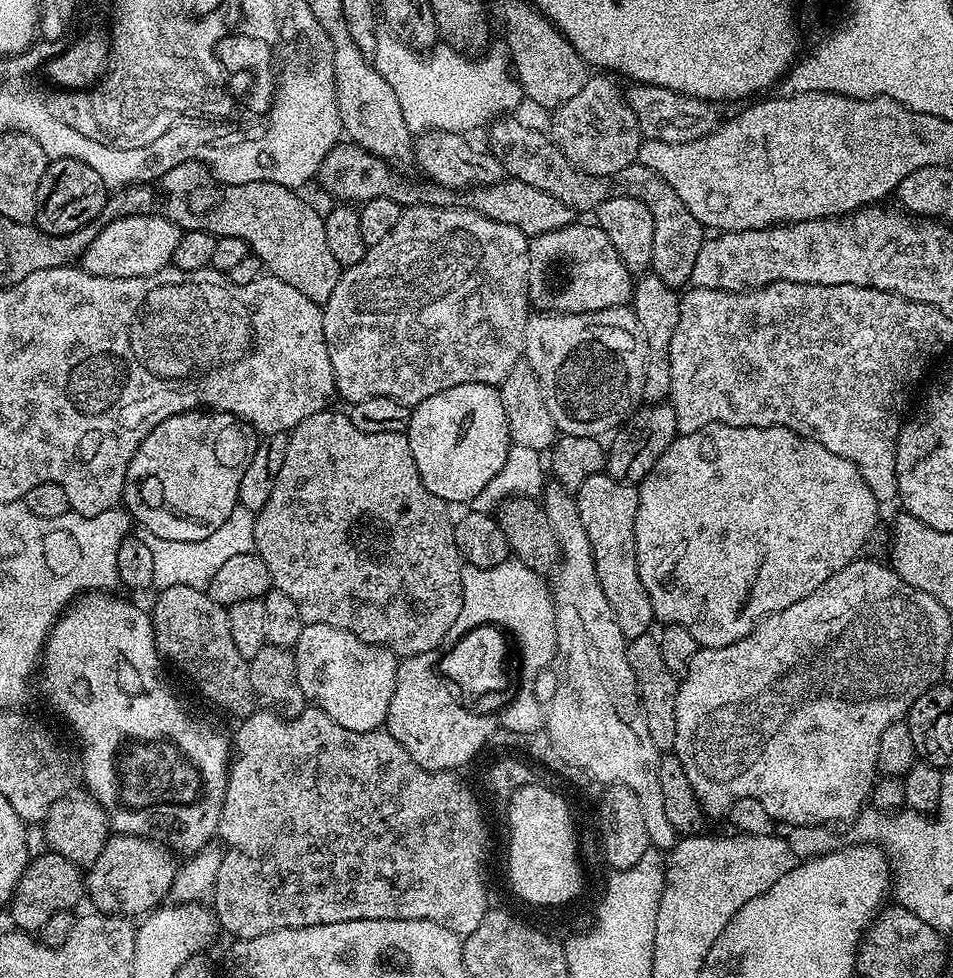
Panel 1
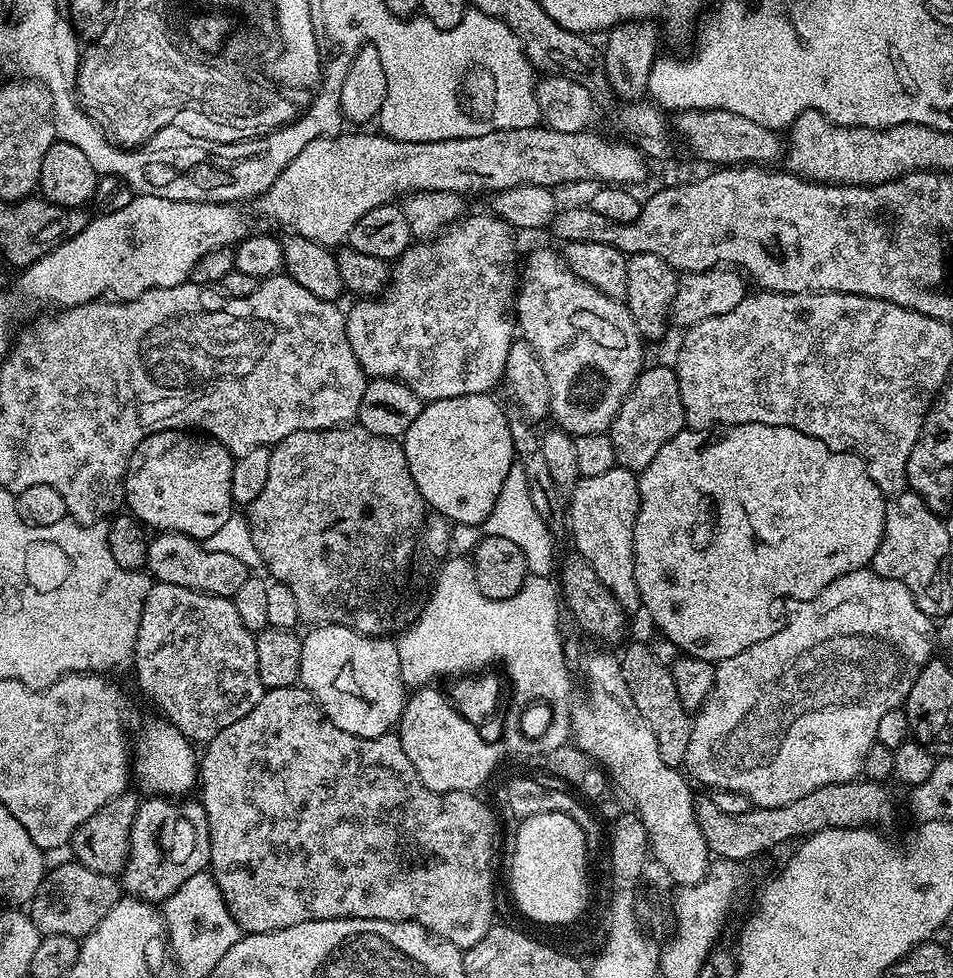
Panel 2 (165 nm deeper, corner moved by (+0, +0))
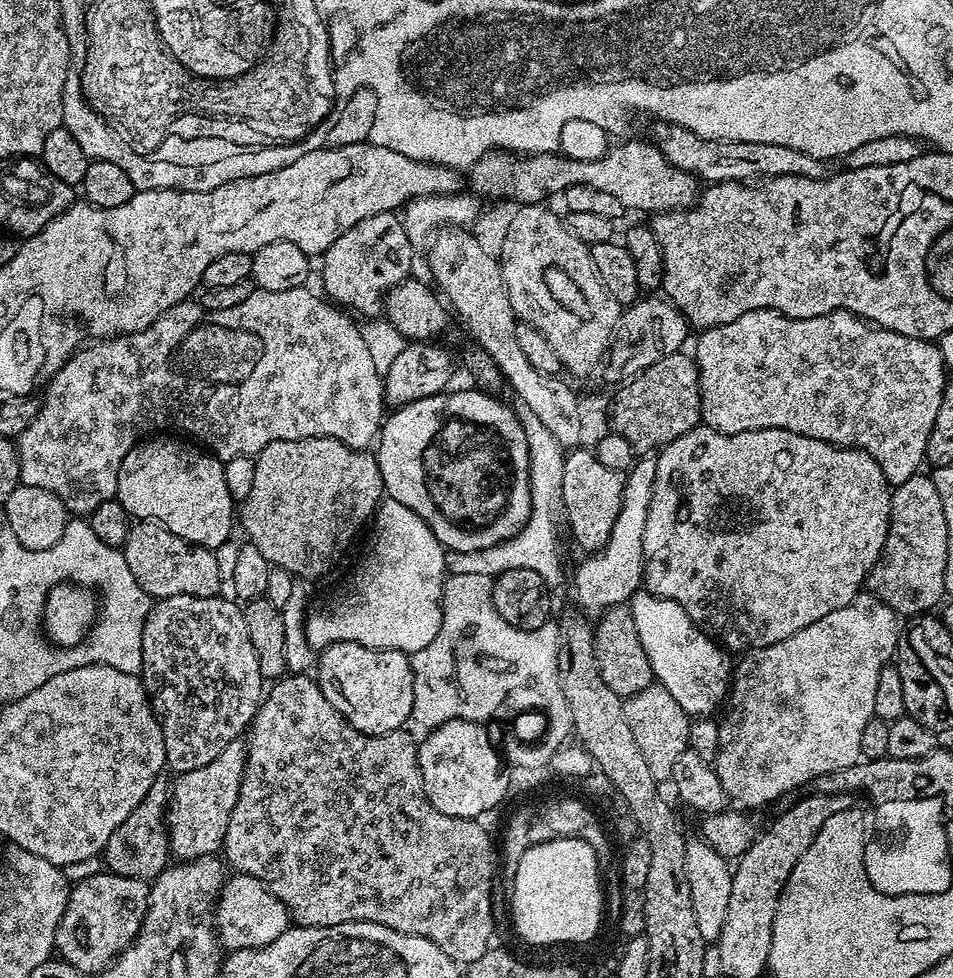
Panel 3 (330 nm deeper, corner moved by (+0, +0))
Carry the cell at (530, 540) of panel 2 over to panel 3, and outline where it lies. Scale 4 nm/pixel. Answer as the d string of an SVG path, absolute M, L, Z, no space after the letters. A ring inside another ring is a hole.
M564 448L559 452L548 452L548 464L544 464L544 468L528 468L532 513L517 536L498 546L488 547L485 551L447 551L444 556L445 571L451 576L479 574L491 579L511 568L528 565L542 577L542 582L546 582L550 590L556 590L563 578L564 581L566 578L566 572L564 576L564 568L560 565L560 540L556 537L556 508L558 512L558 495L562 486L560 467L564 465L565 455Z

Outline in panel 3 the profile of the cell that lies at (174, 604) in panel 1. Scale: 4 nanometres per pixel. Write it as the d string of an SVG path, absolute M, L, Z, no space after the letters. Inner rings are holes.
M174 594L165 600L157 599L153 603L150 614L146 618L146 626L142 630L142 662L144 663L144 671L142 679L144 682L144 689L148 692L148 699L152 701L152 709L158 718L158 722L162 726L162 738L166 742L166 754L168 755L166 764L169 769L173 768L173 773L179 774L182 772L189 772L190 770L198 770L198 766L206 766L210 762L214 762L214 758L218 758L218 754L222 754L226 750L226 746L230 746L230 742L241 739L247 733L253 718L256 716L256 711L260 709L260 702L266 692L266 681L264 675L258 670L258 654L254 654L254 642L250 642L250 630L246 630L246 618L244 617L244 608L241 607L235 599L229 598L224 600L223 595L218 596L191 596L190 594Z

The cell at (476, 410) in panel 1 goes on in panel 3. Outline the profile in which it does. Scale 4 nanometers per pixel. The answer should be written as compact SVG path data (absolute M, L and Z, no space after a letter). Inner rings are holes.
M445 390L436 396L420 398L418 402L404 404L403 407L395 409L383 421L378 443L374 448L374 455L380 467L385 493L391 499L402 502L402 506L410 506L410 510L414 510L414 514L418 514L418 518L422 518L428 523L434 538L438 538L438 542L444 549L447 551L485 551L488 547L498 546L500 543L517 536L524 529L524 525L528 523L528 516L532 513L530 478L528 477L530 449L527 446L526 435L523 433L522 426L519 425L518 418L515 417L513 409L507 403L504 405L502 401L496 400L500 398L483 390L475 390L476 392L452 391Z

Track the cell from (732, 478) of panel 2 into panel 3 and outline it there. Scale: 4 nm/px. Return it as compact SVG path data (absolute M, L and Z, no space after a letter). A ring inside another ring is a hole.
M697 426L682 438L659 449L656 456L656 473L650 498L650 510L646 514L646 526L642 534L644 547L643 587L656 596L678 602L695 624L707 630L725 649L733 653L747 653L753 648L765 648L790 634L798 634L810 622L826 618L833 610L842 610L854 597L861 595L868 572L878 562L888 533L888 519L892 509L892 488L882 474L882 466L870 458L861 448L842 448L839 444L827 444L818 438L794 434L785 428L763 428L738 434L726 434L716 428Z

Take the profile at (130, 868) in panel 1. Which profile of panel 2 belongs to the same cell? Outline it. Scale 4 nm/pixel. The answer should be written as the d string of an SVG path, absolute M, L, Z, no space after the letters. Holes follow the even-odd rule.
M148 798L141 808L135 809L132 818L132 829L128 839L128 861L124 864L122 873L122 888L129 897L149 902L167 900L186 878L194 878L194 874L205 871L209 867L210 838L202 834L175 808L173 801L168 798Z

